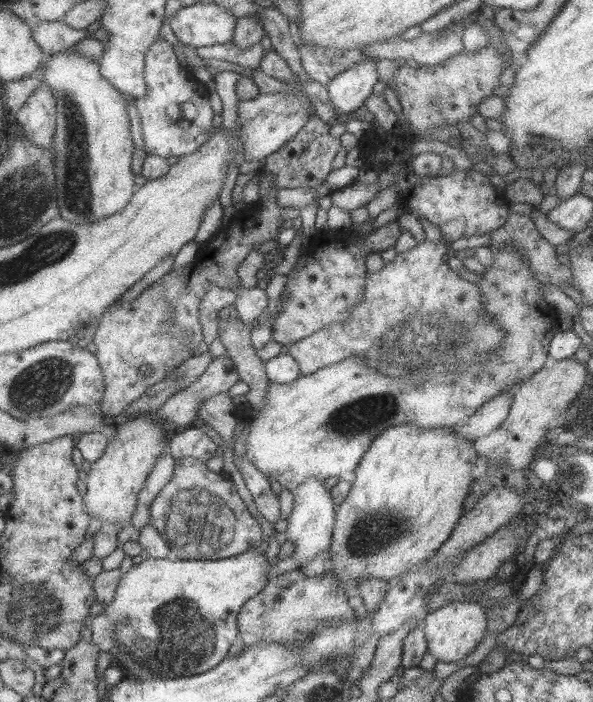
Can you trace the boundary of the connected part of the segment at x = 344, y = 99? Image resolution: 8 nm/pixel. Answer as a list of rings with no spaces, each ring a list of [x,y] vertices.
[[[362,60],[330,81],[327,89],[336,112],[350,114],[372,95],[372,88],[379,81],[376,64],[374,60]]]

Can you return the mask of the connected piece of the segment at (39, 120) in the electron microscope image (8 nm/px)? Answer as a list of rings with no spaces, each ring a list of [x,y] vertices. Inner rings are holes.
[[[42,81],[16,112],[18,123],[23,127],[24,135],[39,148],[51,148],[56,132],[56,101],[50,87]]]

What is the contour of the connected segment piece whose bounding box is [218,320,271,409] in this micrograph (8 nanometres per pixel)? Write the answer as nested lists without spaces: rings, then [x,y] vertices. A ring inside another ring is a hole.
[[[230,320],[230,322],[220,322],[218,328],[220,341],[222,341],[222,344],[227,350],[227,354],[233,360],[239,377],[249,385],[250,392],[246,394],[248,402],[252,407],[262,409],[262,405],[266,403],[264,399],[266,399],[266,393],[268,393],[271,382],[268,380],[265,371],[265,362],[258,357],[257,349],[250,344],[253,325],[246,325],[241,320]]]

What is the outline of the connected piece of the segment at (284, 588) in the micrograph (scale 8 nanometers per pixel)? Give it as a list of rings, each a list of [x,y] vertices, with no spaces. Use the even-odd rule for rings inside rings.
[[[300,569],[270,576],[262,592],[247,600],[239,612],[239,636],[246,647],[259,642],[275,642],[282,646],[303,644],[313,634],[321,634],[327,628],[339,628],[341,624],[353,622],[357,618],[359,611],[348,603],[350,595],[330,569],[312,577],[305,576]]]

